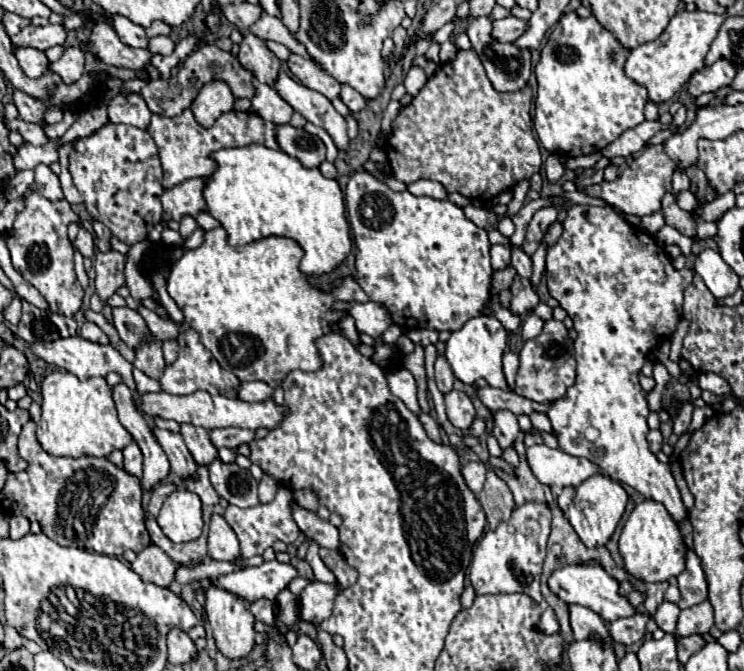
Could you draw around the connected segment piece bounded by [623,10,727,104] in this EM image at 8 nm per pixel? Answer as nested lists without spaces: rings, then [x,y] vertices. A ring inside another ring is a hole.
[[[699,10],[677,12],[657,40],[645,42],[629,52],[627,62],[623,66],[625,76],[631,78],[635,84],[643,86],[649,94],[647,100],[653,104],[661,104],[673,98],[673,94],[681,90],[681,86],[691,78],[691,74],[703,66],[705,54],[709,52],[709,46],[717,36],[719,26],[725,22],[725,18],[727,14],[719,16],[719,14],[699,12]]]

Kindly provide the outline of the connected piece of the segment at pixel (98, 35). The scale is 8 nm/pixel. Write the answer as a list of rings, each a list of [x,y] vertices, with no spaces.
[[[97,22],[91,28],[89,42],[91,42],[93,54],[109,66],[139,70],[145,64],[149,64],[149,60],[153,58],[153,54],[149,50],[131,48],[131,46],[123,44],[119,40],[119,36],[115,34],[115,30],[107,22]]]

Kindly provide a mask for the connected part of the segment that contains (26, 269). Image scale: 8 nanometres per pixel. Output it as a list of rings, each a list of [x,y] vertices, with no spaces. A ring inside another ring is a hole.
[[[33,184],[25,196],[25,210],[17,214],[13,228],[5,238],[15,270],[41,292],[49,304],[49,312],[63,316],[73,316],[83,304],[83,288],[73,270],[73,246],[67,238],[67,226],[71,222],[81,224],[79,216],[71,210],[71,204],[67,200],[45,200]]]

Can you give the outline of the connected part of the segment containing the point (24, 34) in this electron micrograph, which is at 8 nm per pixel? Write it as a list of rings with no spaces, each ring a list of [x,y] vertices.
[[[27,26],[19,34],[11,36],[11,48],[37,48],[37,50],[47,50],[51,46],[63,44],[67,38],[65,26]]]

